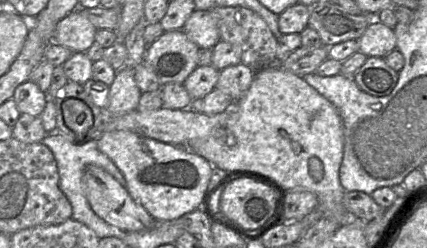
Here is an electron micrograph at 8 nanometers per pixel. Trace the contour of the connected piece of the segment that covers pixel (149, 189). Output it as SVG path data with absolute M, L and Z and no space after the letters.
M126 130L102 133L97 139L97 145L124 175L130 196L156 221L178 219L188 212L201 208L202 196L208 188L213 168L204 157L184 147Z

